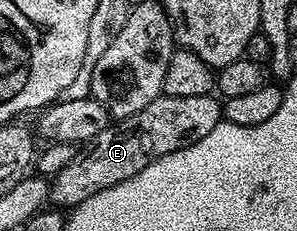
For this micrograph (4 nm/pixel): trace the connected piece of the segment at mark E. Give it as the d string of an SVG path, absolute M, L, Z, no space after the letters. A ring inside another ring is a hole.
M161 95L154 99L154 103L150 103L150 107L142 107L138 115L117 120L111 127L94 135L92 141L77 148L74 159L70 159L70 163L66 163L66 167L62 167L62 171L51 178L51 204L61 210L71 211L90 199L90 195L98 195L98 191L106 191L106 187L138 175L138 171L142 171L142 167L146 167L154 159L198 143L198 139L203 139L221 123L222 105L215 96Z

